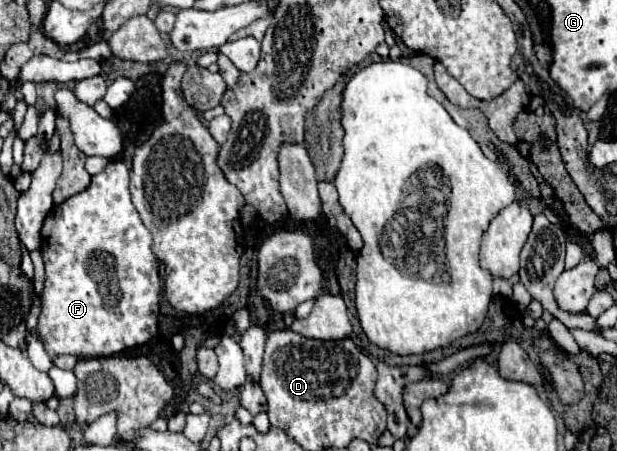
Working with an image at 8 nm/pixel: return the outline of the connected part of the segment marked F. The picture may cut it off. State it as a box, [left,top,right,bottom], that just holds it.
[39,161,161,359]

